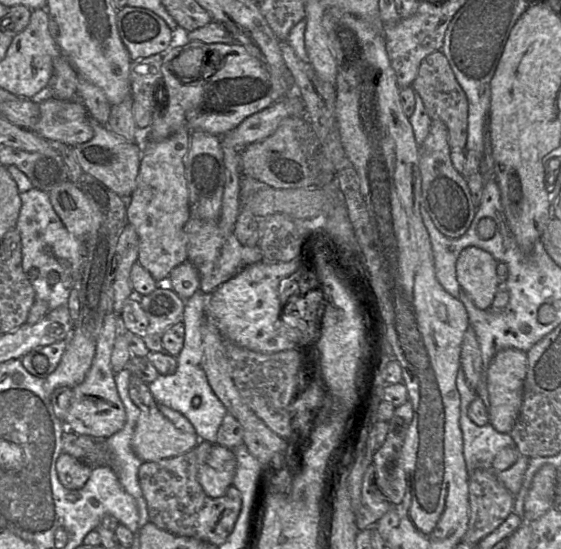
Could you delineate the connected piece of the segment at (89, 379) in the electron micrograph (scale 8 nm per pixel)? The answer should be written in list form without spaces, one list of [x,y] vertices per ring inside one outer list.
[[[107,314],[104,318],[104,324],[101,329],[101,332],[96,340],[96,350],[92,365],[87,372],[83,382],[72,389],[70,406],[68,409],[67,416],[64,420],[64,426],[67,430],[70,430],[79,435],[87,435],[94,439],[106,439],[117,433],[124,427],[126,423],[126,412],[117,390],[115,382],[115,373],[113,372],[110,363],[111,354],[116,337],[121,331],[128,330],[122,329],[122,319],[120,314]]]

